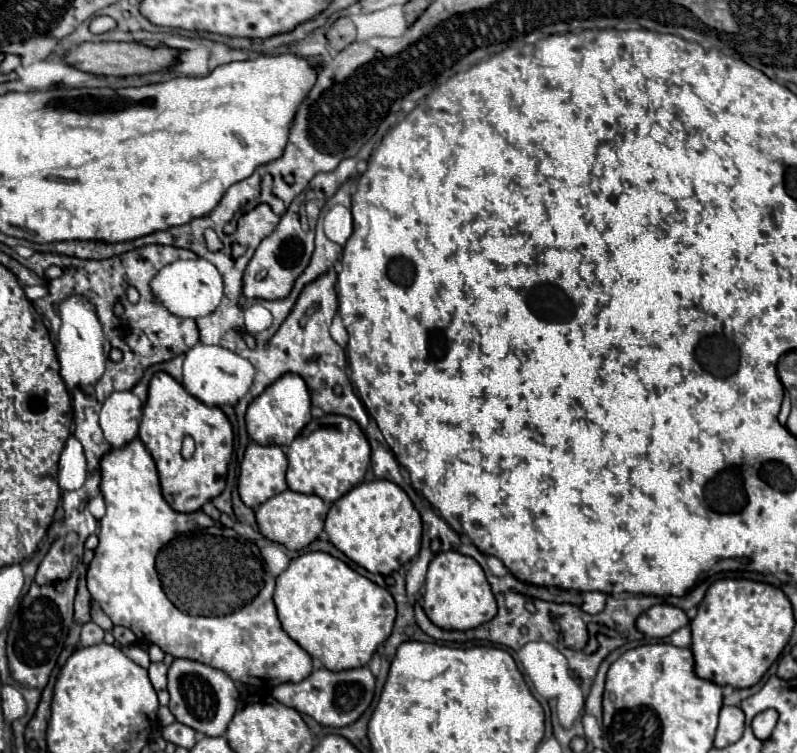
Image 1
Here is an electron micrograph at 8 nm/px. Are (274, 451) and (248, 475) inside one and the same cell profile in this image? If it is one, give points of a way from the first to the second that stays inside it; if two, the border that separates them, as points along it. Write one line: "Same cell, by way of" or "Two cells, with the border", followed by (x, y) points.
Same cell, by way of (276, 465)

